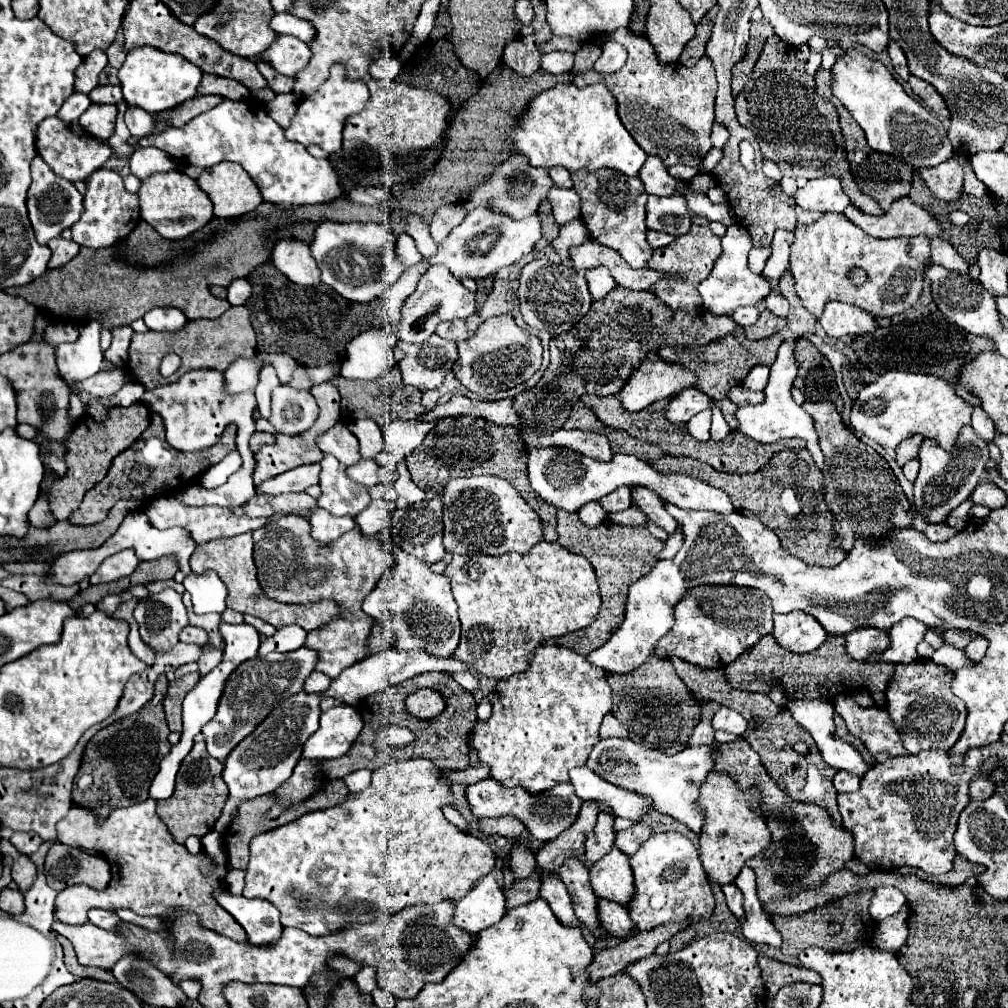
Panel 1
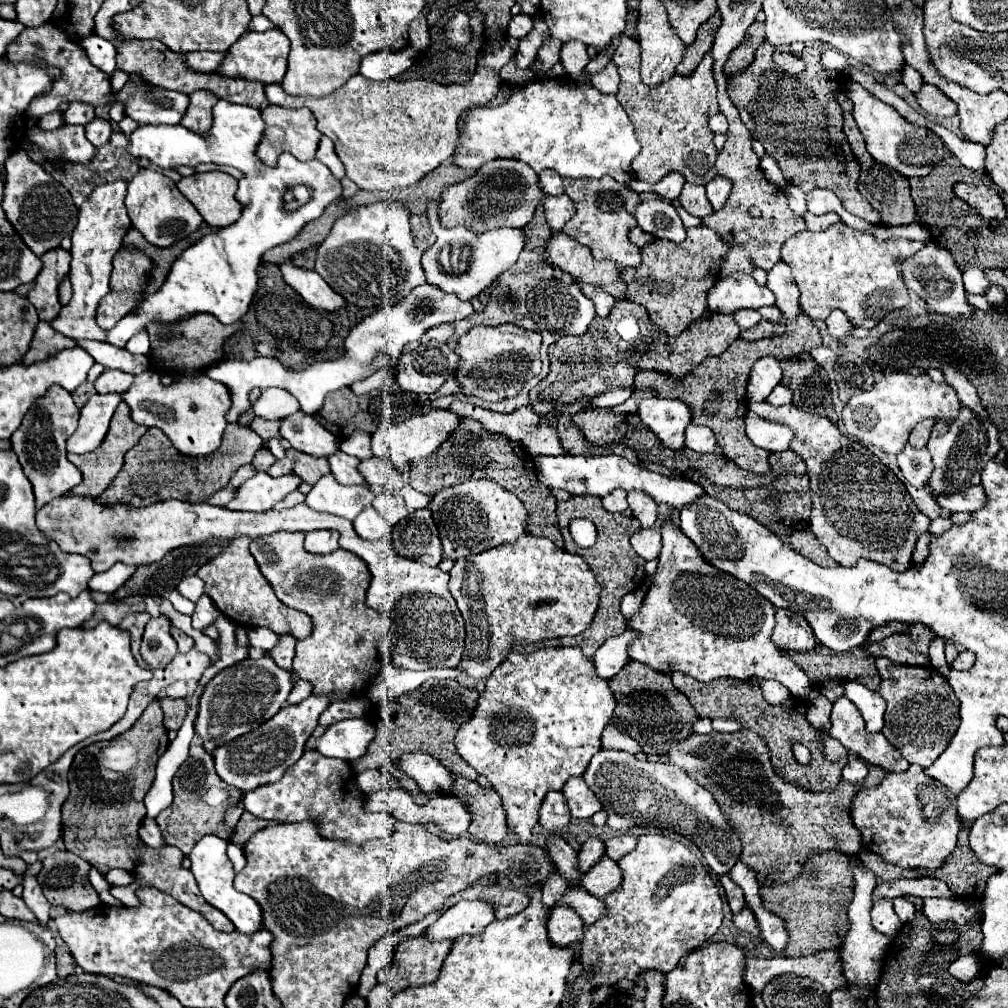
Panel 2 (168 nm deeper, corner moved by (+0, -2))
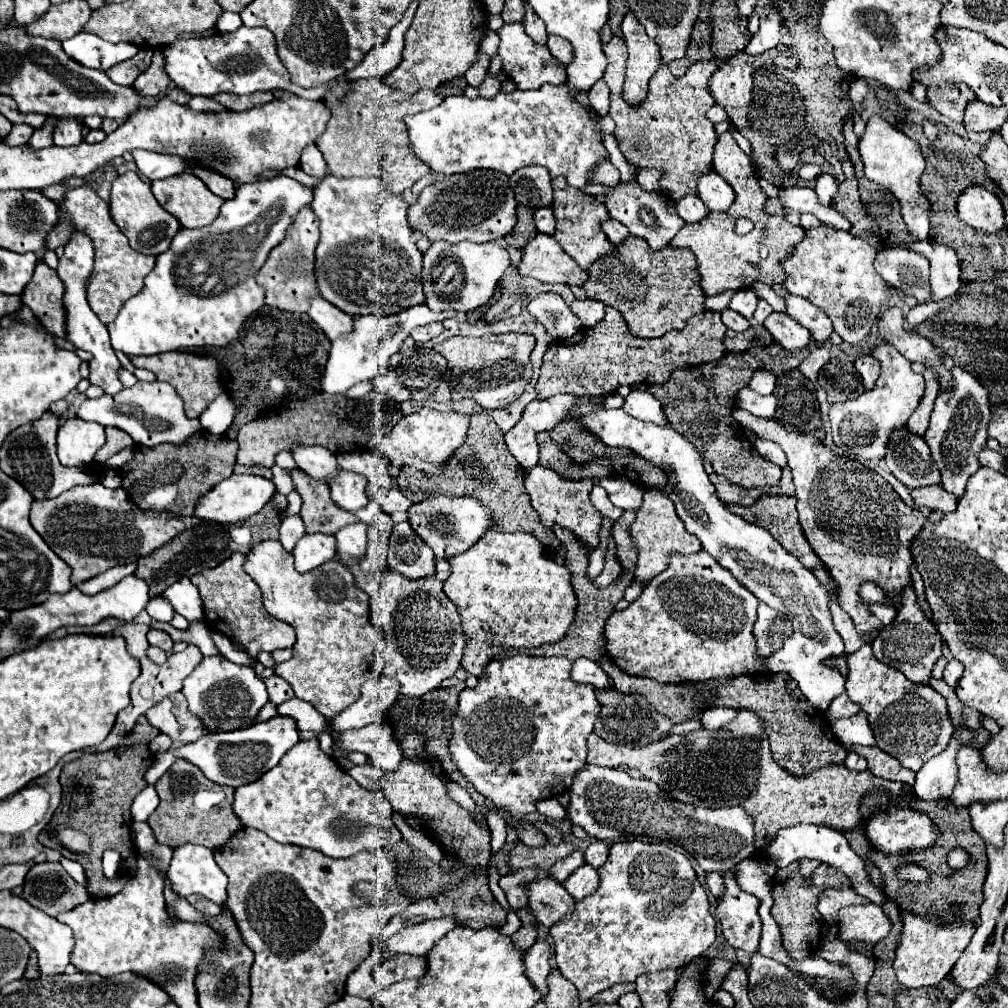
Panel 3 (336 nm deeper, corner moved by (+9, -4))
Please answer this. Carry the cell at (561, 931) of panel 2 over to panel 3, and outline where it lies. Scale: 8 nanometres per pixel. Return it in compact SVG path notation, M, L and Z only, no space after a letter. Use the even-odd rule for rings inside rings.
M537 941L525 955L525 973L541 995L547 995L547 975L551 971L551 949L545 941Z

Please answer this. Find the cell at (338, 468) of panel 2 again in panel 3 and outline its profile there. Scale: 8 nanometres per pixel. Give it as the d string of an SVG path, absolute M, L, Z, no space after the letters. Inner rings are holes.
M341 469L337 479L331 483L331 499L345 511L359 511L369 503L365 491L365 477Z

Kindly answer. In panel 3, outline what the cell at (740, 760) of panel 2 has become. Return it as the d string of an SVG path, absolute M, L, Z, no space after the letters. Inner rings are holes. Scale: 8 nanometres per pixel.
M741 709L737 717L717 731L691 731L685 735L669 735L661 741L643 747L623 747L603 741L591 733L587 737L587 763L601 767L633 767L649 781L655 781L669 797L681 803L703 803L705 807L743 805L755 817L757 857L763 857L765 847L775 839L777 831L797 823L815 823L835 827L839 831L853 829L861 823L861 799L873 787L889 789L891 799L903 799L907 791L899 783L891 783L871 775L869 771L849 771L845 765L827 765L805 777L785 773L771 757L769 739L763 721L757 713Z

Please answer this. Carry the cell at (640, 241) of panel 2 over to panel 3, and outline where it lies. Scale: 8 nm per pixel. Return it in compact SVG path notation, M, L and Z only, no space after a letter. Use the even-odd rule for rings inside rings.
M607 219L607 221L603 221L601 229L603 229L603 233L609 237L609 241L611 241L613 245L621 243L621 241L623 241L623 237L627 237L627 235L629 235L629 233L627 233L627 227L625 227L623 223L615 221L615 219Z

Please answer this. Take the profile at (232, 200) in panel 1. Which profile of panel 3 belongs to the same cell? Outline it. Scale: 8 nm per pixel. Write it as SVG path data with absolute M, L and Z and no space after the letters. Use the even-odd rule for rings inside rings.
M191 171L153 181L151 191L159 205L189 229L209 225L223 205L223 199L215 197Z

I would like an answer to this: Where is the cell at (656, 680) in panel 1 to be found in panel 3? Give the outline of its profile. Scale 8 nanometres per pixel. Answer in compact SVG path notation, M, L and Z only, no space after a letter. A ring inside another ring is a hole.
M609 689L609 691L597 691L597 701L601 705L601 713L599 713L599 719L595 721L593 731L609 743L633 745L633 747L647 745L647 743L665 739L669 729L673 727L669 717L655 713L655 709L651 709L651 705L641 695L623 695Z

